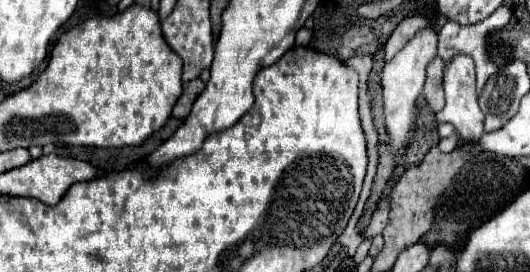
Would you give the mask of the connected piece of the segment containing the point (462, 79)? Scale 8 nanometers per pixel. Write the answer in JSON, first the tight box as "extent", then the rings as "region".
{"extent":[435,56,483,138],"region":[[[455,56],[447,68],[445,68],[445,78],[443,78],[443,86],[445,86],[445,108],[441,112],[435,114],[437,122],[449,122],[453,124],[455,132],[461,138],[481,138],[483,130],[483,112],[479,110],[477,104],[477,92],[475,92],[475,64],[469,56]]]}

